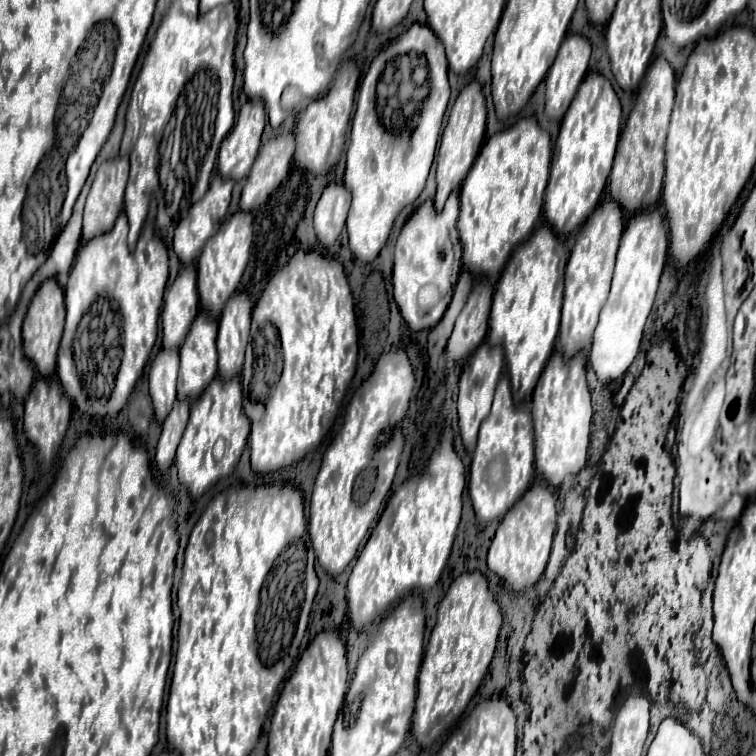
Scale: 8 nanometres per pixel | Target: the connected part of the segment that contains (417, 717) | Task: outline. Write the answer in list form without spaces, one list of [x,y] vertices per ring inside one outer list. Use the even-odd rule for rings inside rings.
[[[462,573],[440,601],[436,625],[430,633],[418,675],[412,733],[420,747],[430,747],[462,715],[488,671],[500,627],[502,609],[488,589],[488,579],[482,573]]]

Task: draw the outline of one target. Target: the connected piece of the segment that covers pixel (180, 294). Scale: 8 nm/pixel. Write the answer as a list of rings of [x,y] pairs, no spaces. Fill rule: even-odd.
[[[184,267],[172,281],[164,295],[162,305],[162,343],[166,349],[178,349],[190,329],[192,319],[198,313],[198,291],[196,291],[196,269]]]

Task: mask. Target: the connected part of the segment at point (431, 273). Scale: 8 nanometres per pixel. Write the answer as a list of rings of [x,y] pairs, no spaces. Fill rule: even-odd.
[[[452,191],[448,197],[446,205],[442,211],[434,209],[434,201],[426,199],[404,223],[400,229],[396,247],[394,247],[394,267],[392,267],[392,287],[394,287],[394,299],[398,303],[398,309],[404,317],[404,321],[410,325],[410,329],[420,331],[420,329],[430,329],[434,327],[450,299],[452,299],[452,289],[456,285],[460,261],[456,259],[456,253],[452,253],[454,243],[458,241],[458,227],[456,221],[459,216],[459,194]],[[450,257],[450,279],[446,277],[448,265],[444,259]]]

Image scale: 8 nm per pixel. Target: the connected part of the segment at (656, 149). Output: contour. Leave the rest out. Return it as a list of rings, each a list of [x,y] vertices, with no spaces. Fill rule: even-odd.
[[[664,57],[654,59],[642,79],[634,107],[620,135],[614,167],[610,173],[610,195],[630,215],[634,215],[636,211],[644,207],[656,205],[662,193],[664,161],[666,161],[664,141],[666,141],[672,105],[674,105],[674,83],[676,83],[676,77],[670,63]]]

